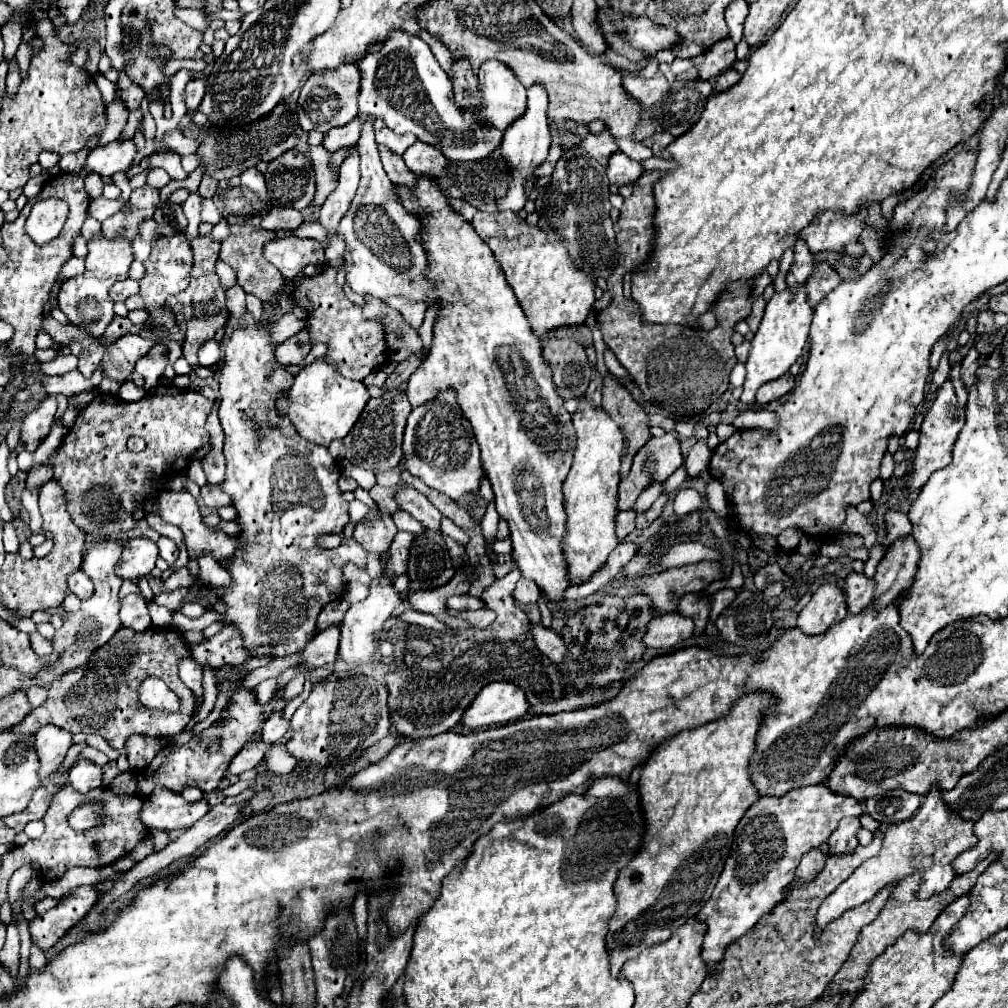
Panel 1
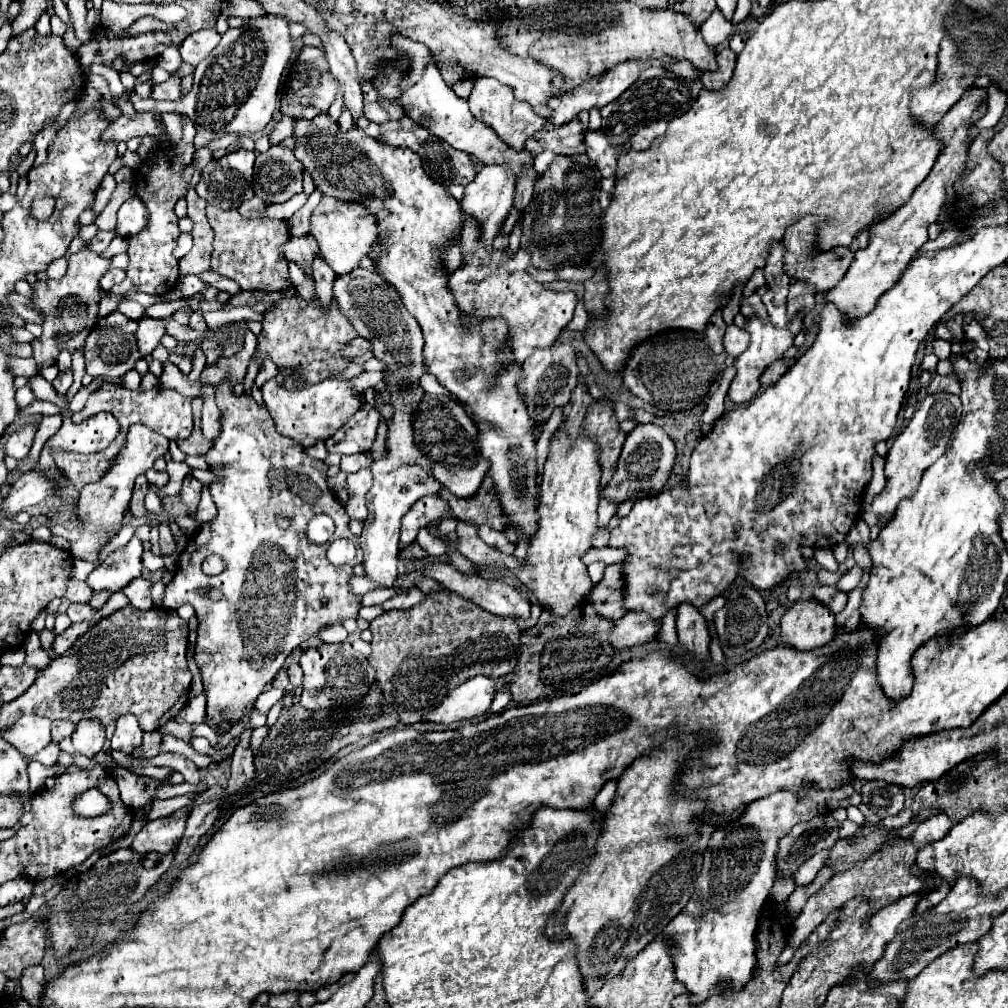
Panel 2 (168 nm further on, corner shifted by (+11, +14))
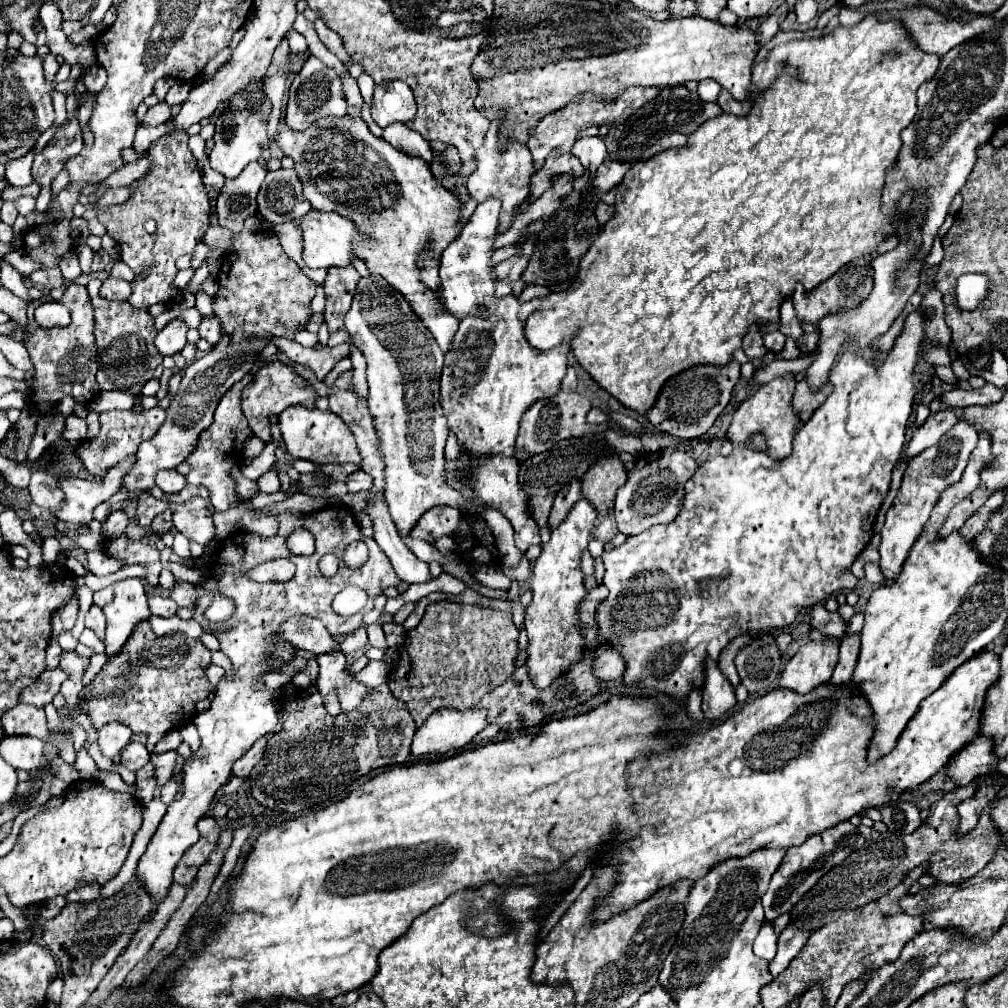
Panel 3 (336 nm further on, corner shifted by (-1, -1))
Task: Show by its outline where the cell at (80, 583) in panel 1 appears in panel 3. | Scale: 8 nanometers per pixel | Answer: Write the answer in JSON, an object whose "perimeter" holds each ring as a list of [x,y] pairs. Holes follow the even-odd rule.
{"perimeter":[[[93,604],[93,606],[89,608],[89,612],[85,614],[85,626],[91,628],[91,630],[103,640],[103,636],[105,636],[105,614],[101,612],[99,606]]]}

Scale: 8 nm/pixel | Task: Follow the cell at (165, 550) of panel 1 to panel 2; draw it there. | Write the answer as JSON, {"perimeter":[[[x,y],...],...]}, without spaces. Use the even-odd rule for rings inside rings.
{"perimeter":[[[161,521],[161,525],[159,525],[159,547],[161,547],[163,555],[177,553],[177,543],[175,543],[175,537],[173,537],[167,521]]]}

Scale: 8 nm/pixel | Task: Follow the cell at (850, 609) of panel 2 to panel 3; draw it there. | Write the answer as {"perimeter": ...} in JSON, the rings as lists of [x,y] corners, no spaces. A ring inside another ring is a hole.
{"perimeter":[[[847,634],[841,640],[841,652],[839,652],[839,662],[835,666],[835,672],[831,676],[833,684],[847,684],[853,676],[853,670],[857,666],[857,658],[859,658],[859,642],[861,642],[861,634]]]}

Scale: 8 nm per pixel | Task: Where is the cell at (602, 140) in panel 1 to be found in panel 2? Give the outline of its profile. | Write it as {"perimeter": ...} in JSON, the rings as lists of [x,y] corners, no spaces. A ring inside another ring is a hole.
{"perimeter":[[[571,119],[569,123],[555,127],[551,131],[543,129],[541,133],[535,133],[535,137],[529,137],[529,141],[525,141],[525,149],[531,151],[533,155],[539,155],[545,149],[551,149],[557,155],[567,155],[567,157],[585,153],[581,121]]]}

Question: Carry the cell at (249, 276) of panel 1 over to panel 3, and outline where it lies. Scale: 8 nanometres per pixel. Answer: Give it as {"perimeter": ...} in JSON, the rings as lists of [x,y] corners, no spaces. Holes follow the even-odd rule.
{"perimeter":[[[241,230],[239,234],[233,234],[231,238],[233,242],[233,252],[229,252],[225,256],[225,262],[221,266],[221,272],[217,276],[217,282],[219,282],[219,292],[215,296],[215,304],[213,304],[213,310],[215,314],[219,316],[221,320],[221,326],[223,326],[223,332],[231,336],[231,344],[229,344],[229,350],[227,352],[209,352],[205,354],[203,358],[191,362],[185,372],[183,372],[183,380],[181,380],[181,386],[179,386],[179,392],[175,394],[175,398],[171,400],[171,406],[167,408],[167,420],[163,422],[163,426],[159,428],[159,432],[147,440],[147,442],[141,442],[139,450],[137,450],[137,462],[131,466],[131,470],[123,476],[123,482],[121,482],[121,490],[125,488],[129,498],[125,502],[119,502],[121,508],[125,508],[127,504],[133,504],[137,502],[139,494],[141,492],[147,492],[151,488],[155,488],[155,476],[159,470],[171,470],[171,468],[177,468],[177,464],[181,464],[191,452],[193,452],[193,446],[197,444],[199,440],[199,434],[201,430],[205,430],[211,422],[213,422],[213,412],[221,400],[221,396],[239,380],[243,378],[251,368],[253,368],[253,362],[255,362],[255,356],[263,346],[267,346],[265,338],[267,336],[285,336],[285,338],[291,338],[293,332],[301,330],[301,326],[309,320],[311,312],[309,312],[309,304],[311,304],[311,298],[315,296],[315,288],[317,284],[313,280],[309,280],[301,270],[299,266],[295,264],[295,260],[291,260],[283,246],[279,244],[279,238],[277,234],[271,234],[271,232],[249,232],[249,230]]]}

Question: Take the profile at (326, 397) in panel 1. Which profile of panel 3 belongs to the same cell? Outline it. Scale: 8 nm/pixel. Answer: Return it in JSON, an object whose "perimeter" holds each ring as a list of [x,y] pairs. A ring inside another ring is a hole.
{"perimeter":[[[289,406],[279,414],[279,426],[283,432],[283,442],[293,458],[305,458],[317,464],[359,464],[359,450],[351,428],[331,410],[307,410],[301,406]]]}

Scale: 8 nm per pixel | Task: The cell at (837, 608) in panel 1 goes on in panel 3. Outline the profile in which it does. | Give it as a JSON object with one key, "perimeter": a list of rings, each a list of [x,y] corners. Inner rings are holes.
{"perimeter":[[[827,636],[823,642],[807,642],[787,662],[779,688],[789,688],[799,694],[807,694],[815,686],[829,682],[833,668],[839,660],[839,642]]]}

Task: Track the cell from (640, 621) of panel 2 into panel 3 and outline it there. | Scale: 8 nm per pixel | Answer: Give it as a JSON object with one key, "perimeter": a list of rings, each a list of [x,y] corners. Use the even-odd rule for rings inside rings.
{"perimeter":[[[601,644],[595,650],[595,676],[599,680],[609,682],[609,680],[621,678],[625,672],[625,666],[627,664],[625,664],[623,654],[611,644]]]}

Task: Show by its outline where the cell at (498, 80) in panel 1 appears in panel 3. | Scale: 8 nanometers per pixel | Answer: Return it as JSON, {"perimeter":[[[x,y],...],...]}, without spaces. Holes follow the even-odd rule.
{"perimeter":[[[491,120],[491,126],[485,134],[485,142],[483,146],[475,152],[475,172],[467,178],[467,190],[471,194],[471,198],[475,202],[487,200],[487,198],[499,198],[503,202],[501,208],[501,228],[497,228],[499,232],[503,232],[505,228],[511,226],[513,220],[513,210],[529,196],[529,184],[531,184],[531,176],[533,176],[533,160],[531,160],[531,152],[525,144],[515,142],[515,140],[507,140],[503,142],[501,134],[499,134],[499,126],[501,120]]]}

